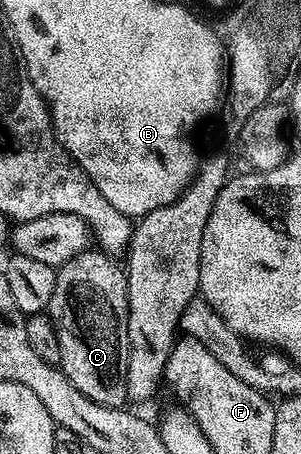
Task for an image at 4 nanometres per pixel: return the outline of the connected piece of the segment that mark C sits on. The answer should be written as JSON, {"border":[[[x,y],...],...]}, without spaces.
{"border":[[[86,249],[58,268],[54,281],[54,293],[48,302],[47,315],[58,333],[60,346],[59,368],[72,382],[74,389],[90,401],[107,407],[124,407],[129,402],[126,389],[126,365],[128,364],[128,276],[125,268],[115,263],[111,254],[103,250]]]}

